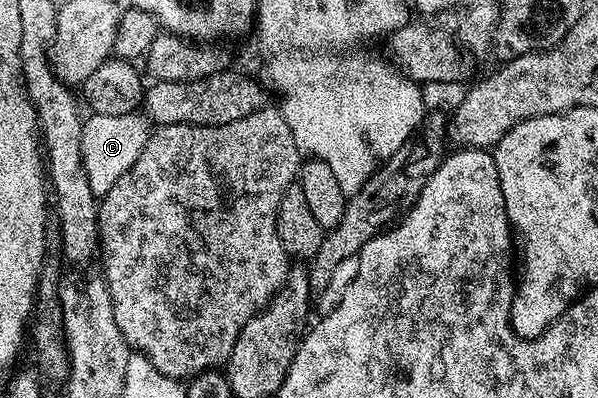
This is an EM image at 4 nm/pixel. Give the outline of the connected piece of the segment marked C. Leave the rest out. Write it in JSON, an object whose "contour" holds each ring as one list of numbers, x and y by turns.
{"contour":[[89,114,81,129,81,155,83,171,88,177,89,188,95,197,106,195,116,183,135,164,143,152,150,133,146,131,148,121,143,114]]}

